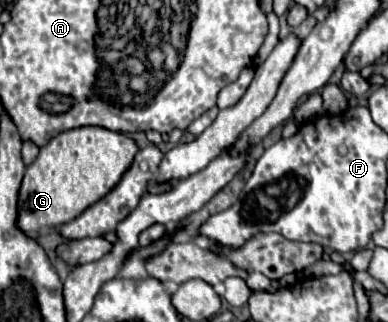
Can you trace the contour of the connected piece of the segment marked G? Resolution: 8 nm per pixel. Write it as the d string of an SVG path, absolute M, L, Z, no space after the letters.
M78 127L58 133L40 149L38 159L26 167L18 201L18 227L26 235L36 235L42 227L58 227L72 221L120 183L136 153L134 139L104 127Z

